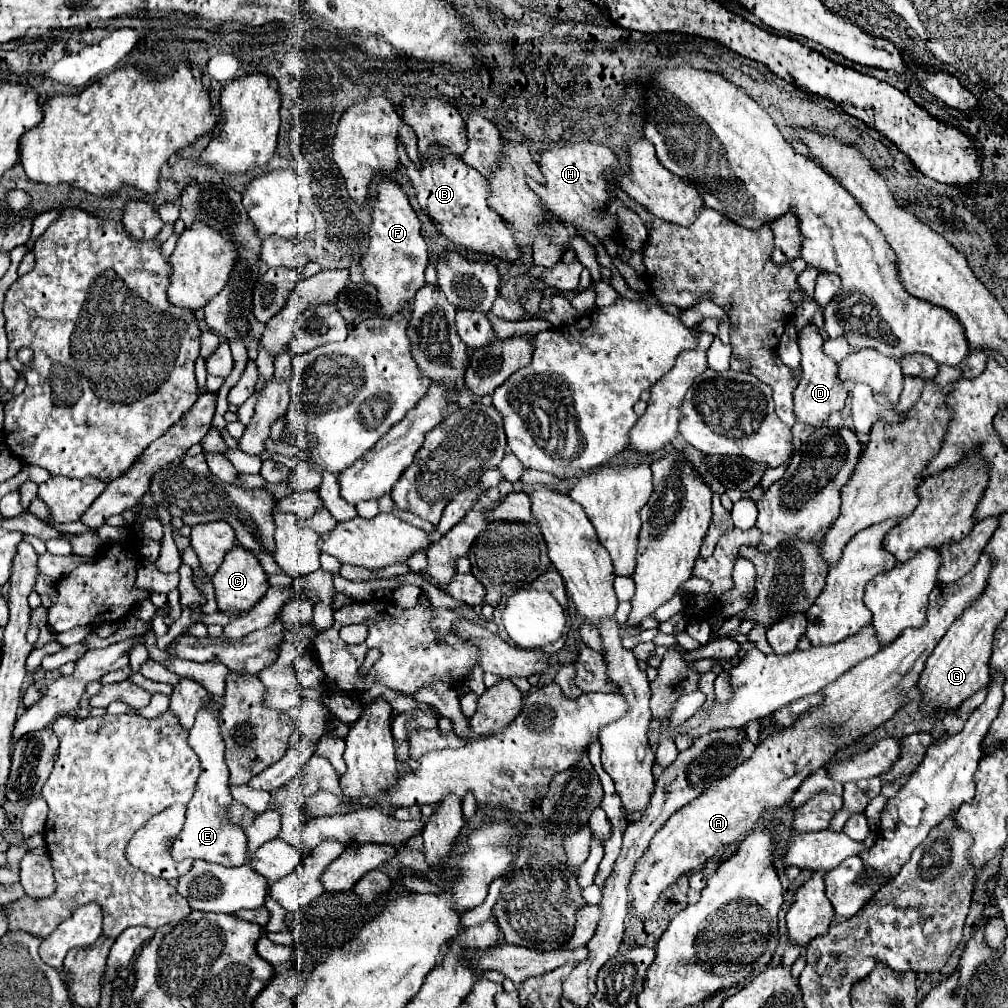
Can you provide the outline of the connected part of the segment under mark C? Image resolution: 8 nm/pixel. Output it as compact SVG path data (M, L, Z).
M235 543L235 547L225 555L221 567L217 569L217 573L213 575L213 585L215 585L215 599L217 599L217 607L221 611L229 611L229 613L243 613L249 611L267 591L269 583L267 583L267 575L259 563L259 559L247 551L245 547L241 547L239 543Z

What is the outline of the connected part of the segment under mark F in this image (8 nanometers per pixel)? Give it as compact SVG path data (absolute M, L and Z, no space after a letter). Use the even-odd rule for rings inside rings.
M383 177L377 183L377 199L371 211L371 227L369 227L369 251L367 255L361 259L361 267L363 267L363 275L365 279L377 287L379 291L379 303L381 303L381 315L395 315L401 309L407 307L407 301L411 297L415 297L417 289L423 287L423 273L425 267L429 263L429 253L427 253L427 243L421 235L421 223L417 219L417 213L413 211L411 203L409 203L409 195L401 189L401 185L397 185L397 181Z

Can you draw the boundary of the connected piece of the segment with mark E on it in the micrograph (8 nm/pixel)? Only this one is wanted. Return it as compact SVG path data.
M213 697L211 701L213 705L205 703L197 711L195 725L189 729L187 743L201 761L201 775L197 779L195 793L191 801L187 803L187 819L185 819L183 831L179 833L179 837L175 839L171 847L171 855L175 861L183 861L189 857L189 859L213 861L225 867L239 867L247 863L247 839L245 839L243 829L233 827L231 823L225 823L225 807L229 805L231 795L229 795L229 781L227 781L229 769L223 759L225 745L223 745L223 737L219 729L219 715L221 715L223 705Z

